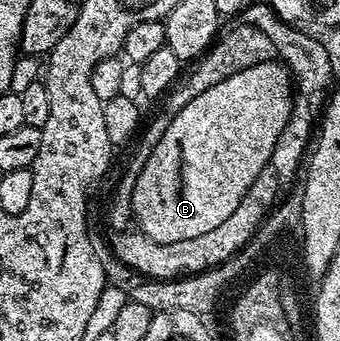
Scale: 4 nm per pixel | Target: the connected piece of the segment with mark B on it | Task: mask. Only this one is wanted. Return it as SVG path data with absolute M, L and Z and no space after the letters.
M274 59L255 63L243 71L235 71L235 75L227 75L227 79L223 79L223 83L216 83L192 99L191 103L187 104L187 107L179 111L178 114L170 116L168 118L169 126L163 134L163 139L159 140L159 143L151 151L151 157L147 159L146 166L138 175L137 182L133 187L132 220L135 222L136 228L140 229L142 233L146 233L151 239L155 239L157 245L179 243L183 239L195 239L207 231L215 231L215 227L219 227L219 223L227 220L235 211L235 207L239 207L243 195L247 195L247 191L256 186L259 175L269 164L271 151L275 151L275 143L279 143L279 135L283 135L283 127L287 127L287 119L293 110L294 100L295 82L290 74L289 66Z

